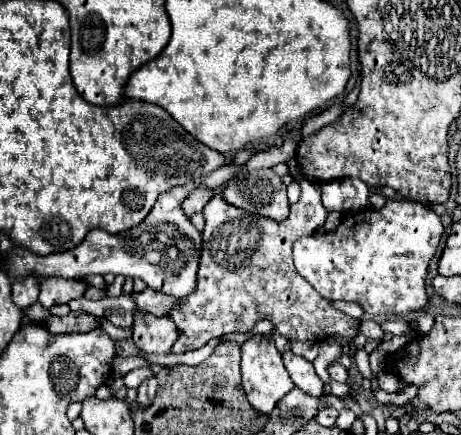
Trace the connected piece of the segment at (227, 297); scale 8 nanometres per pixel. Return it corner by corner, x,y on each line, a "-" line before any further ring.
308,180
296,181
301,187
298,203
290,206
290,215
286,221
272,221
268,217
246,213
226,201
210,201
204,207
206,227
202,231
202,257
196,275
196,291
188,297
180,299
180,305
168,313
176,327
182,331
180,339
172,345
172,353
186,353
198,347
204,347
210,339
226,335
226,333
248,333
260,319
268,319
276,325
278,333
290,341
324,341
326,337
356,337
358,335
358,319
348,317
346,313
332,307
332,301
320,297
312,285
304,281
294,269
292,263
292,243
302,235
316,233
318,227
324,225
328,211
321,200
321,185

